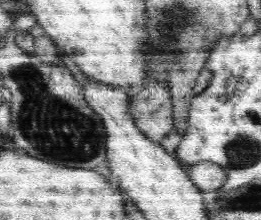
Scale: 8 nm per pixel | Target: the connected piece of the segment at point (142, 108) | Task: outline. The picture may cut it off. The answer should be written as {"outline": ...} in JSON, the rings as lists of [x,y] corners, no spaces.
{"outline":[[[151,82],[145,92],[138,92],[132,98],[132,119],[136,127],[149,140],[161,142],[174,127],[171,89],[163,82]]]}

